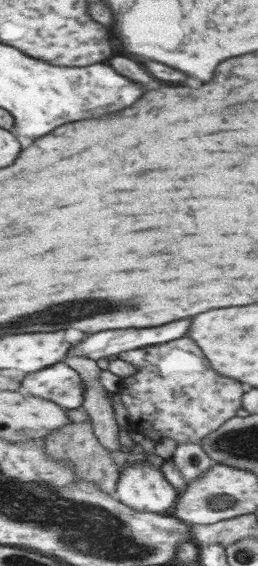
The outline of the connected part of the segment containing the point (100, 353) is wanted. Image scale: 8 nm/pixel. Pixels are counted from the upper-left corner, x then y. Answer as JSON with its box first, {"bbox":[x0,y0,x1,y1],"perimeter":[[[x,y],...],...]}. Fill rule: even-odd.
{"bbox":[70,319,194,359],"perimeter":[[[194,319],[174,321],[162,327],[148,329],[118,329],[118,331],[102,331],[89,333],[82,343],[73,347],[70,355],[95,359],[112,359],[123,352],[142,349],[148,345],[168,343],[174,339],[182,339],[190,333]]]}

